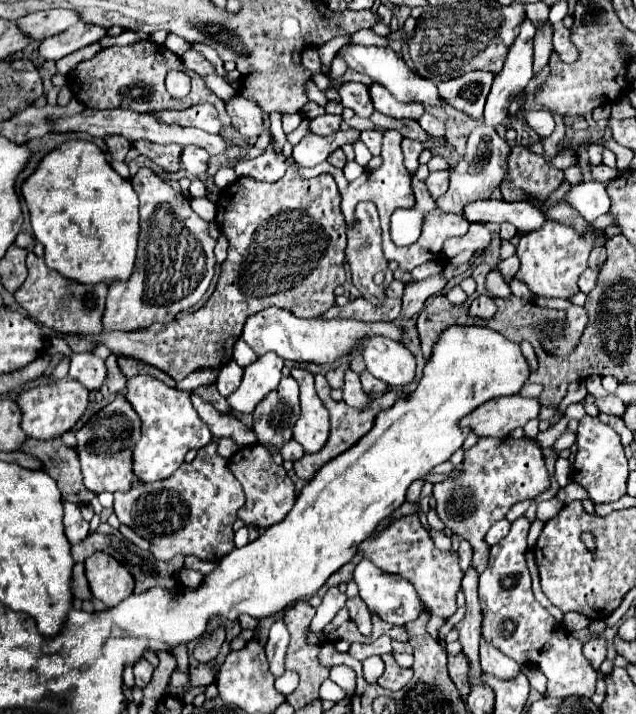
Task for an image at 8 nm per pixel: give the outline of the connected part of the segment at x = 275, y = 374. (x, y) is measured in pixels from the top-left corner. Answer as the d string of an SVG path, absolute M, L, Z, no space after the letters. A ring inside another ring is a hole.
M264 354L256 362L244 368L244 378L240 388L228 396L228 404L232 410L240 414L252 414L256 404L276 390L280 382L280 370L284 360L278 354Z

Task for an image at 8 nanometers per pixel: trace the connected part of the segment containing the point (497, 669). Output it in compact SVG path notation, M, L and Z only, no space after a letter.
M480 636L480 668L482 672L494 674L498 678L514 678L520 672L520 664L486 642L484 636Z

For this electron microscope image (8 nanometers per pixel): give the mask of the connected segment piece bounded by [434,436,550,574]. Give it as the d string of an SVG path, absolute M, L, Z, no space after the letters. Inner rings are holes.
M480 438L470 450L464 452L462 468L458 476L450 476L444 482L434 484L436 514L442 524L468 540L472 546L470 566L480 574L488 562L488 546L484 546L484 534L490 526L506 516L506 512L522 500L536 498L550 488L548 468L544 464L542 448L530 438Z

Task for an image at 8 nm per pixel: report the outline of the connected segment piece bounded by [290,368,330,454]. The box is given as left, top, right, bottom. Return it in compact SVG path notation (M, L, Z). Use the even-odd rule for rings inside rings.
M292 368L292 378L300 384L300 422L294 428L294 440L300 442L306 454L320 452L330 436L330 416L314 390L314 376L304 368Z

